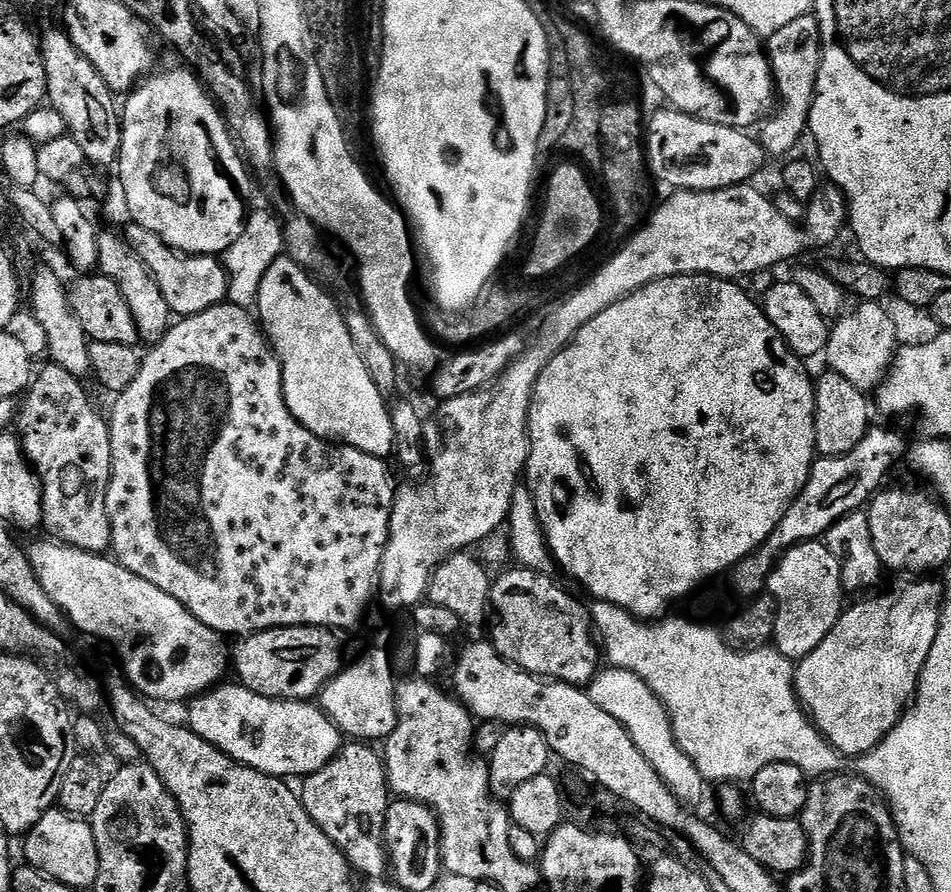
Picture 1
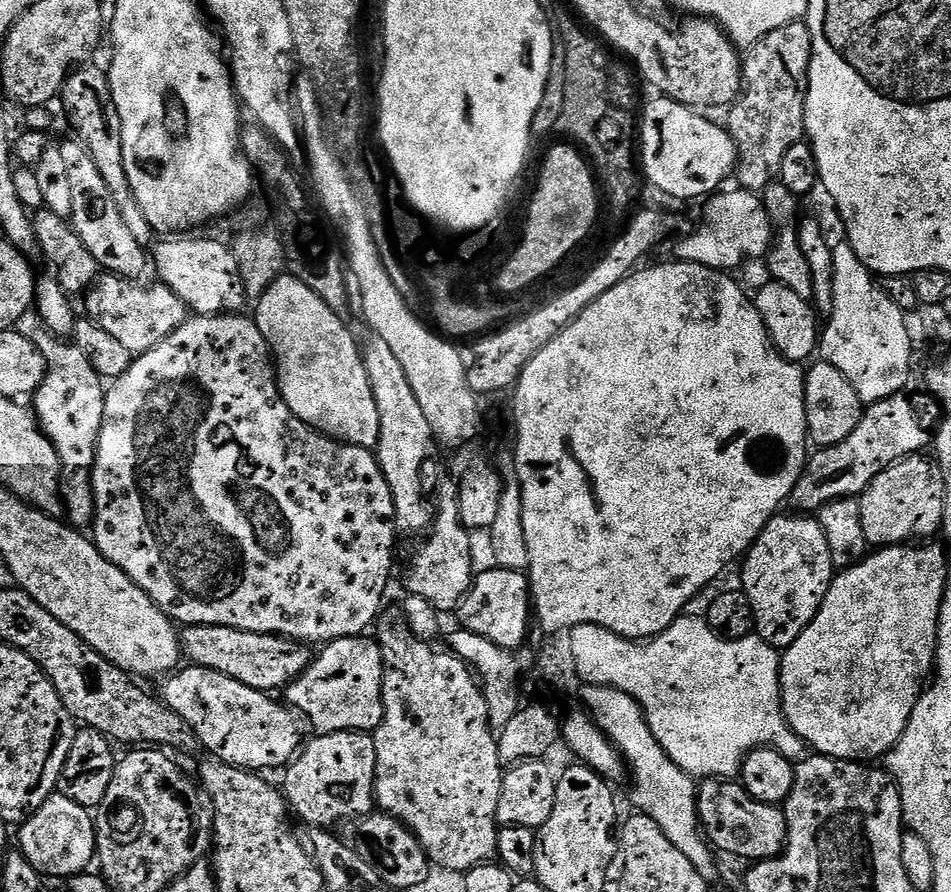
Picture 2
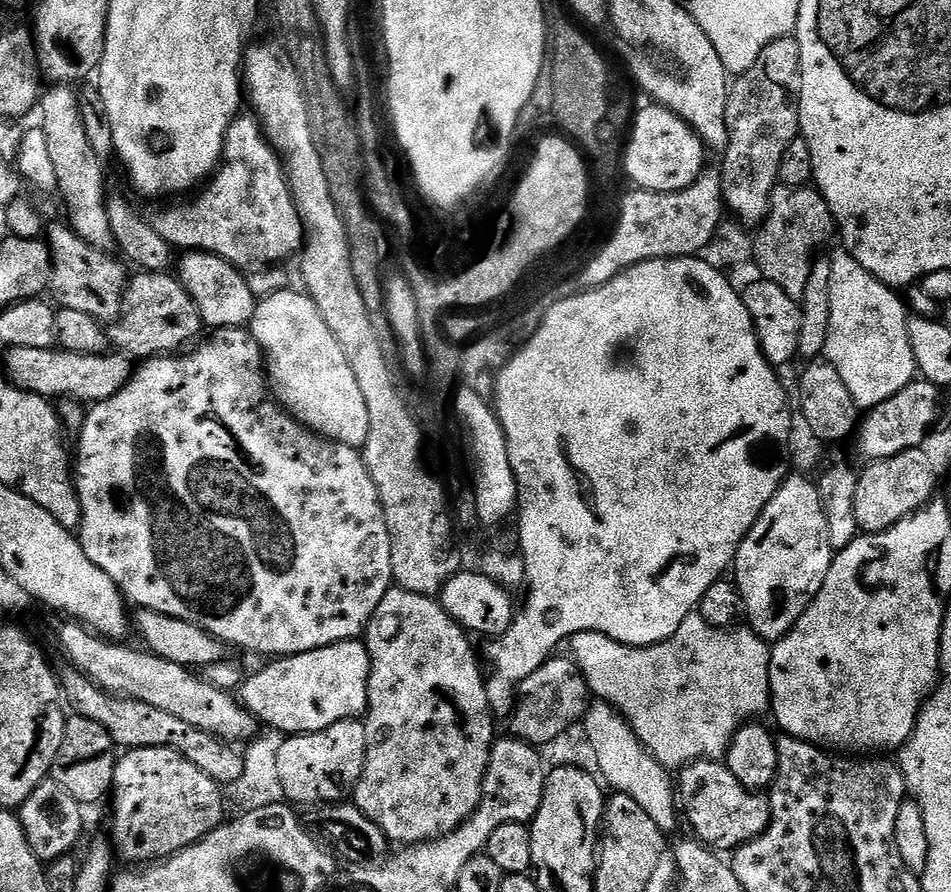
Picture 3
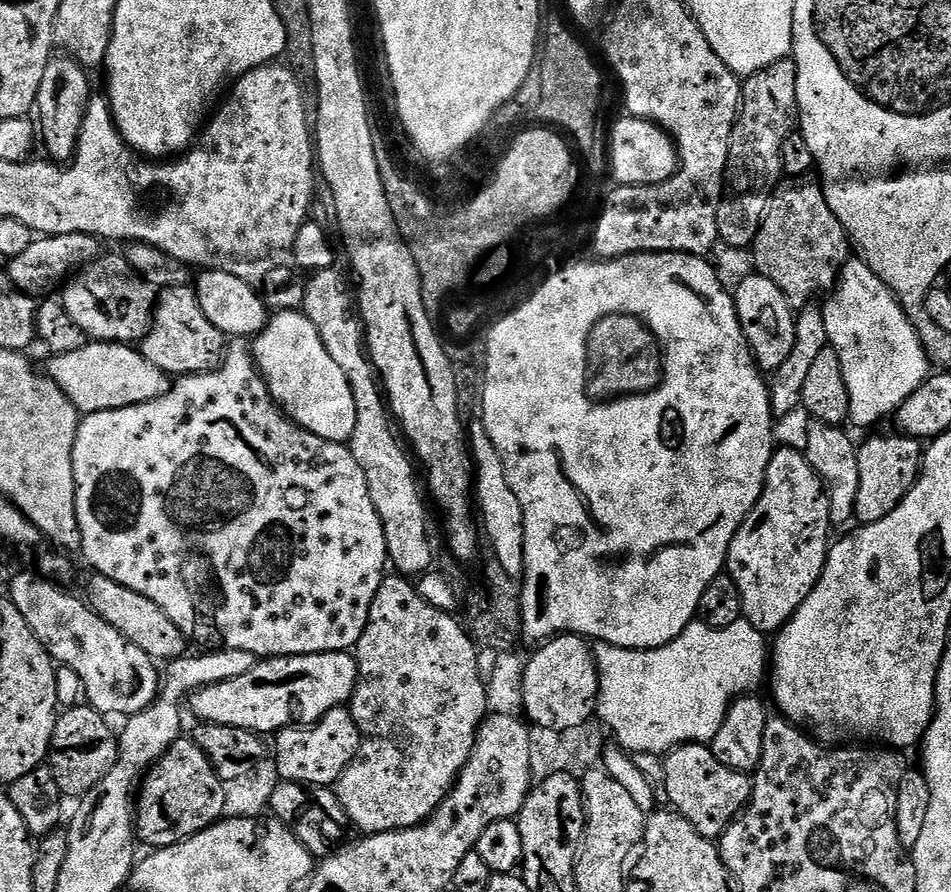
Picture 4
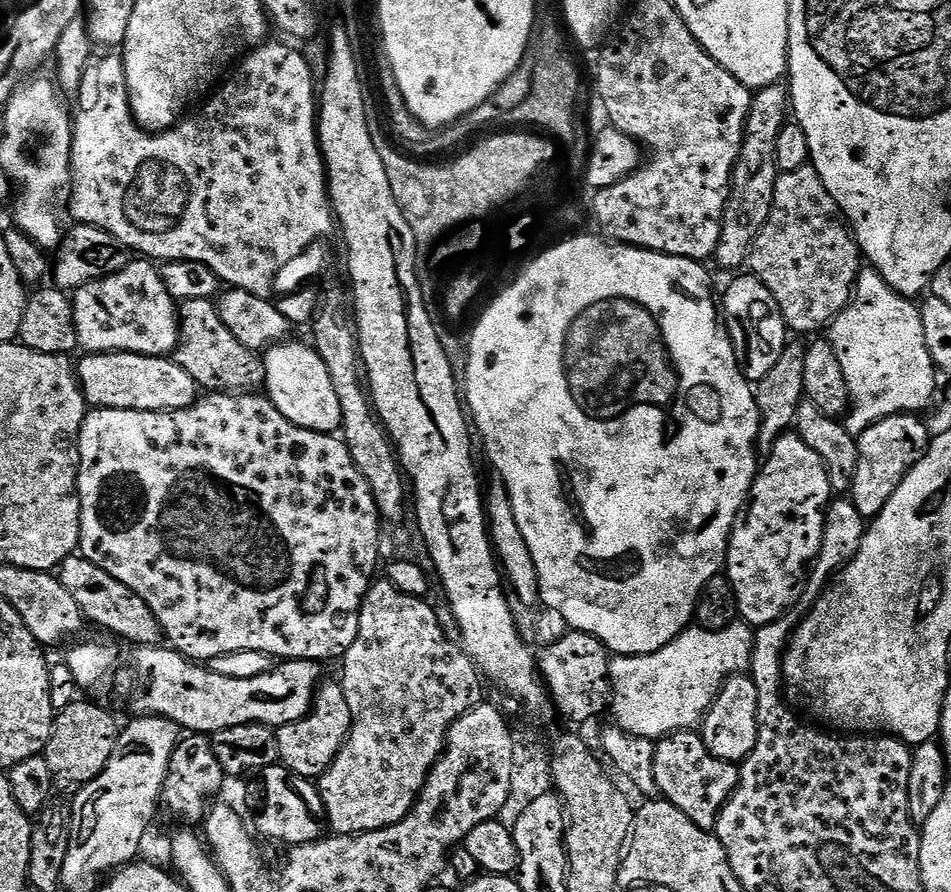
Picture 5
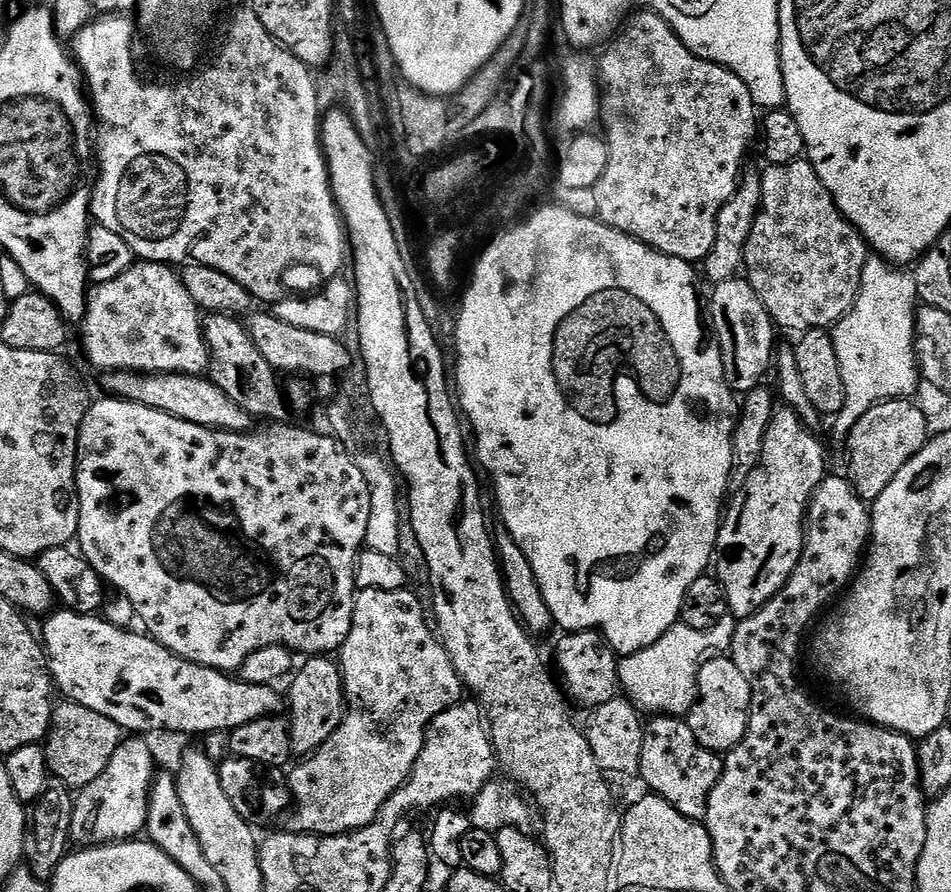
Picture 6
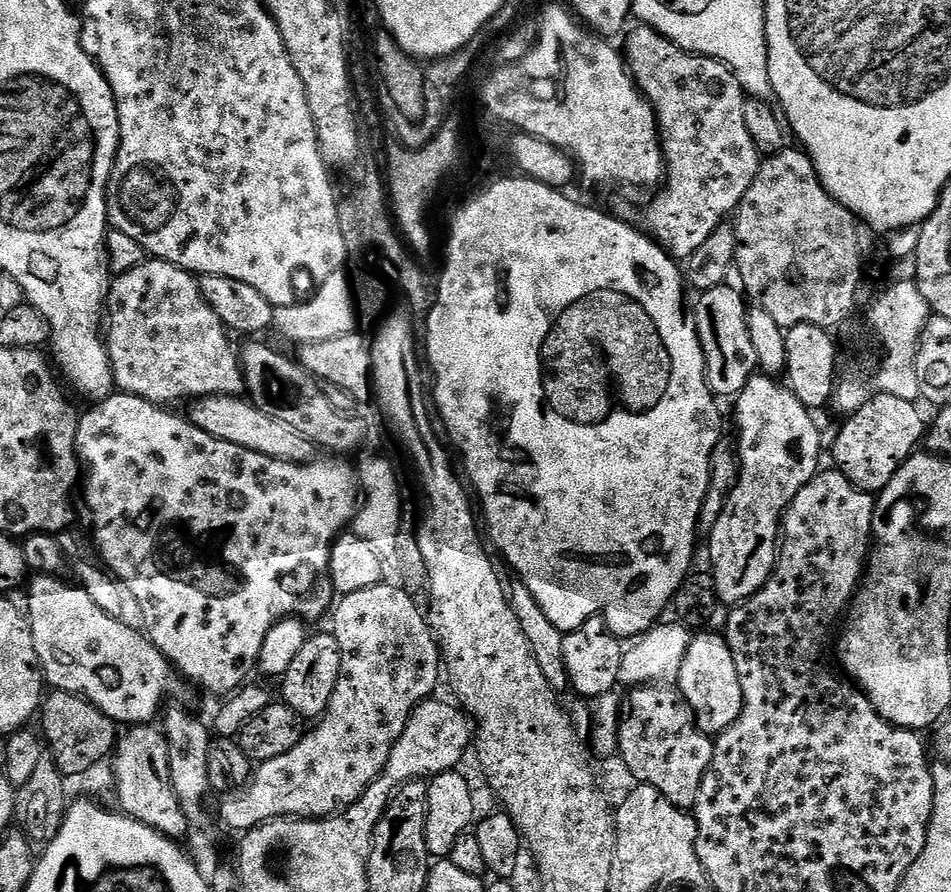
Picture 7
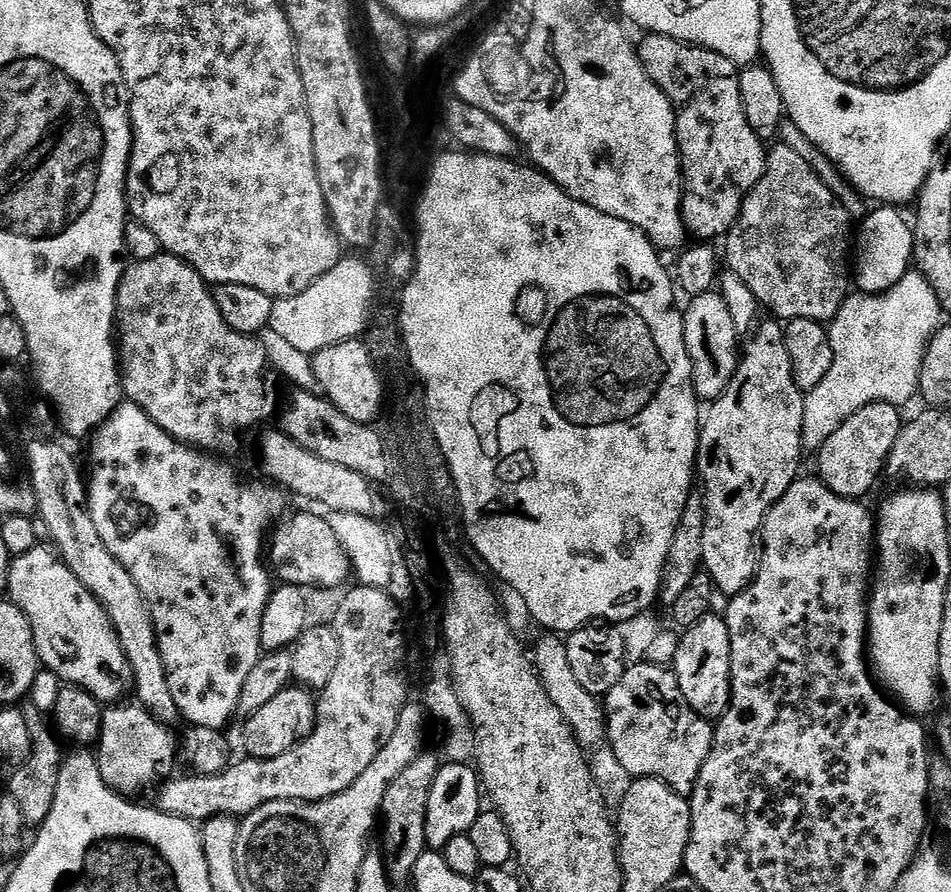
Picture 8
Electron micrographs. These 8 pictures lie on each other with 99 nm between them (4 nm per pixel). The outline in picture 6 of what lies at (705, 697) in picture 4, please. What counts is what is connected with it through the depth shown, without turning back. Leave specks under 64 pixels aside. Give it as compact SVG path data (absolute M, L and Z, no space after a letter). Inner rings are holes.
M731 614L724 616L722 622L705 632L690 630L690 626L676 623L670 630L666 630L666 634L662 634L662 638L658 638L658 642L654 642L654 646L646 646L646 650L636 652L633 656L625 656L619 661L619 687L623 695L641 713L687 717L696 701L700 665L713 654L731 649L737 623L737 617Z

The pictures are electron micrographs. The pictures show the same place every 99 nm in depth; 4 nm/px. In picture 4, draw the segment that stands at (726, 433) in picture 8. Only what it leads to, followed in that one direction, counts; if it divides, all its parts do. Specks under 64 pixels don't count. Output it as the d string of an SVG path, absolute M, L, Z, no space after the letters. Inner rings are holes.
M777 447L770 458L764 492L758 498L754 510L750 510L742 522L738 534L734 534L734 542L730 542L728 551L726 572L734 578L738 594L742 594L743 619L748 620L750 626L765 634L775 634L788 623L798 606L806 602L828 561L828 531L833 531L833 528L824 479L814 470L814 466L810 466L807 456L799 447Z

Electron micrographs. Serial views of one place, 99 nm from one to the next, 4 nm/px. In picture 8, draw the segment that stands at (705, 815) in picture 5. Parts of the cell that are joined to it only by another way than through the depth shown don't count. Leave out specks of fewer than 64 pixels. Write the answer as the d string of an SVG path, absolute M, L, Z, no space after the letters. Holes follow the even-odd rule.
M641 662L625 667L618 686L603 697L606 744L633 778L656 779L685 798L691 797L712 749L713 725L686 702L671 667Z

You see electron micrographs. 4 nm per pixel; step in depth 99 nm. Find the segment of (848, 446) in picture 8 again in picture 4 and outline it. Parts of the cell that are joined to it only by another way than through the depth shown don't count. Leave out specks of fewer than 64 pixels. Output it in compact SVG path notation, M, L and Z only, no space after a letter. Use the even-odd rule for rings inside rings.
M903 434L896 436L872 436L858 448L858 498L855 519L861 525L873 524L890 510L894 510L906 498L908 491L916 485L922 474L921 441Z

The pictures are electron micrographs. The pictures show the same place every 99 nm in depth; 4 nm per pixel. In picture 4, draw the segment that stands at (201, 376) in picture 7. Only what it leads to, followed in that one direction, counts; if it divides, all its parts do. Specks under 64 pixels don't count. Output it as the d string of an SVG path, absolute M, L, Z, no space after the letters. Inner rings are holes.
M101 255L99 260L75 273L63 285L64 309L86 330L93 340L109 340L111 344L131 344L147 336L152 329L158 292L130 266L127 255Z

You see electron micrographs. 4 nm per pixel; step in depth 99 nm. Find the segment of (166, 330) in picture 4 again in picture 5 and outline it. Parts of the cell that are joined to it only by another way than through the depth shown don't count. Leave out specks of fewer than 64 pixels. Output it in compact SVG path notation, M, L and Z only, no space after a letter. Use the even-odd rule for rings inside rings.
M194 298L178 304L180 317L180 340L176 343L174 359L201 389L209 393L226 392L244 394L256 390L264 382L264 366L261 357L252 352L226 327L212 300Z

